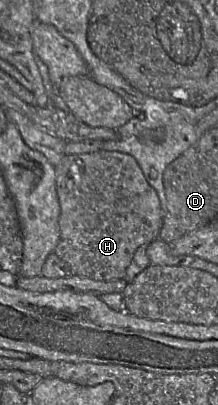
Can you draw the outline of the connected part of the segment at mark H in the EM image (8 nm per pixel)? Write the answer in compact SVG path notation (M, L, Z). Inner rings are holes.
M101 150L65 156L56 166L56 191L61 210L60 239L53 254L69 265L73 276L106 282L123 280L136 251L158 238L163 223L159 197L130 155Z

